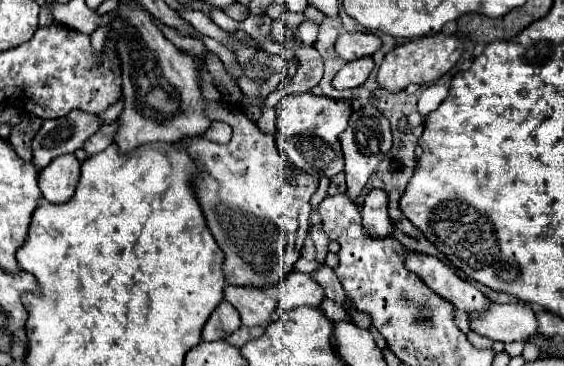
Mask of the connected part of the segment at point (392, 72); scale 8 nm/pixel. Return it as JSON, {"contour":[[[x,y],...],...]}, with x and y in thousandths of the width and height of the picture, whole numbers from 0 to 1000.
{"contour":[[[761,93],[754,104],[739,104],[739,109],[725,109],[718,120],[707,120],[704,131],[697,131],[668,202],[668,224],[679,246],[686,251],[715,251],[725,230],[764,230],[771,219],[778,219],[789,197],[796,197],[807,169],[814,164],[821,142],[821,109],[814,109],[810,98],[789,98],[789,93]]]}

